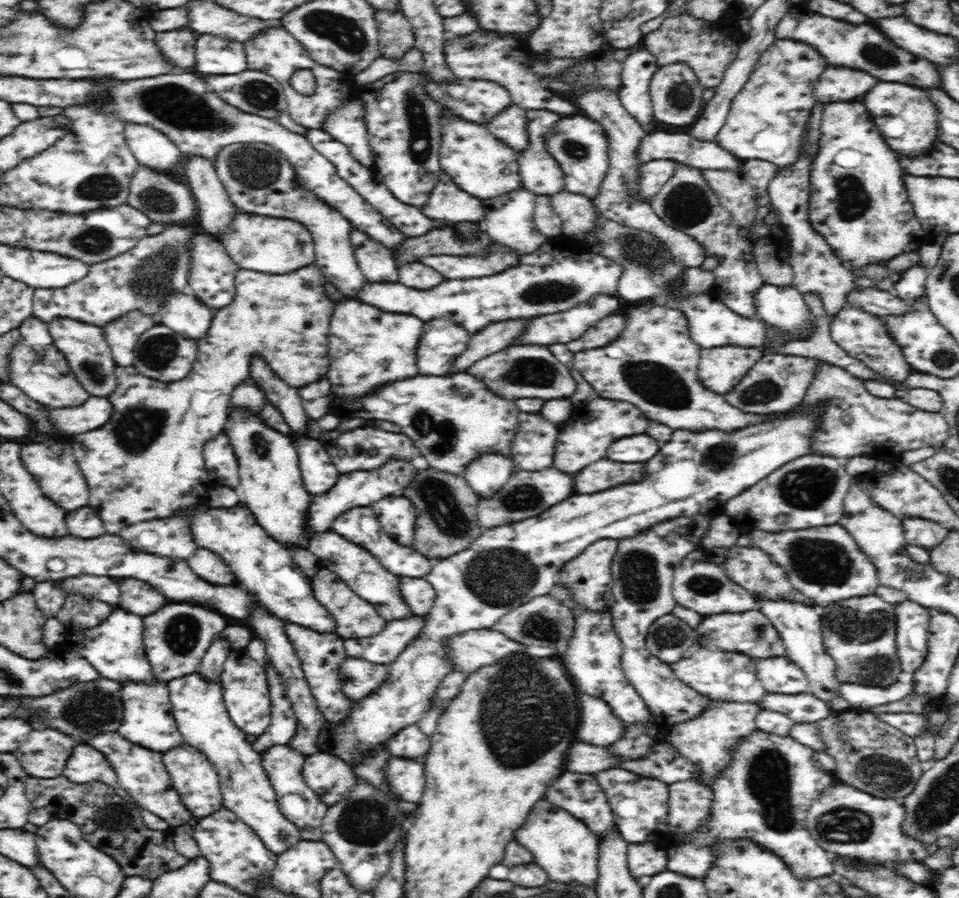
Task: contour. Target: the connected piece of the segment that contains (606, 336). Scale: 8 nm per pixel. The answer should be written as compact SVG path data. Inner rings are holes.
M612 313L606 318L602 318L600 322L596 322L578 340L567 342L566 347L571 352L580 352L580 350L588 350L588 348L600 348L600 346L610 344L612 340L616 340L624 328L626 328L626 318Z

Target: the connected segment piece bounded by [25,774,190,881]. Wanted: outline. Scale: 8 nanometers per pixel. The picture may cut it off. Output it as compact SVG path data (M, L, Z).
M62 774L60 778L37 779L28 776L25 791L31 804L28 822L40 827L50 820L69 820L82 828L83 838L101 852L114 856L126 876L155 877L182 868L190 862L176 851L173 830L148 830L140 816L140 808L132 798L120 796L111 786L101 782L76 784Z

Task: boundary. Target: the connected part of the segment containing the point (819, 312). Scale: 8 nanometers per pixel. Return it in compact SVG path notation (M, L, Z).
M804 293L804 300L810 307L815 317L815 332L808 340L800 339L789 343L785 343L780 350L772 350L772 348L761 348L763 354L779 353L783 356L802 356L806 358L814 358L824 363L829 363L848 371L850 375L866 380L876 380L882 383L893 384L884 376L872 371L864 362L852 358L846 353L839 344L834 342L831 337L830 315L826 313L820 295L816 293Z

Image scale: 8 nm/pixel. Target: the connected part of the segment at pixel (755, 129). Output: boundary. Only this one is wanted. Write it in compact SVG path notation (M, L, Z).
M774 40L758 58L742 90L732 99L724 126L716 135L716 142L724 151L744 161L752 159L776 163L778 170L785 169L799 156L804 146L805 125L816 108L812 90L820 74L826 70L826 60L808 44L796 40Z

